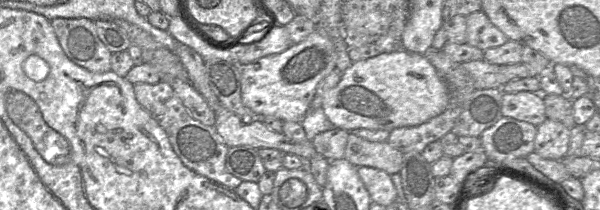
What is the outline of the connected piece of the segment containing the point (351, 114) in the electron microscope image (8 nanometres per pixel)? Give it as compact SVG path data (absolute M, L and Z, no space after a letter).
M404 49L353 62L341 75L339 83L324 94L322 109L336 128L387 130L421 125L446 110L450 91L428 58Z

